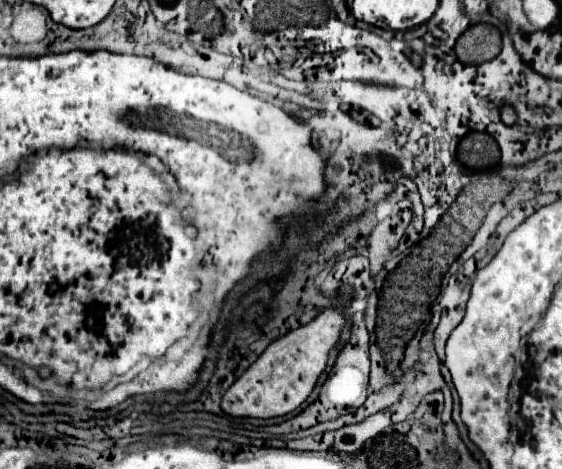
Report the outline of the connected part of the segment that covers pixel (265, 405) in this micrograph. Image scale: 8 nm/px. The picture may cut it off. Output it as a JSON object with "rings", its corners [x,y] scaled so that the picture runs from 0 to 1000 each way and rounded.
{"rings":[[[600,655],[575,659],[557,684],[514,706],[507,719],[486,727],[468,757],[404,829],[393,851],[393,872],[407,889],[482,893],[504,889],[536,868],[553,842],[564,808],[582,783],[585,753],[600,736],[614,697],[614,672]]]}

